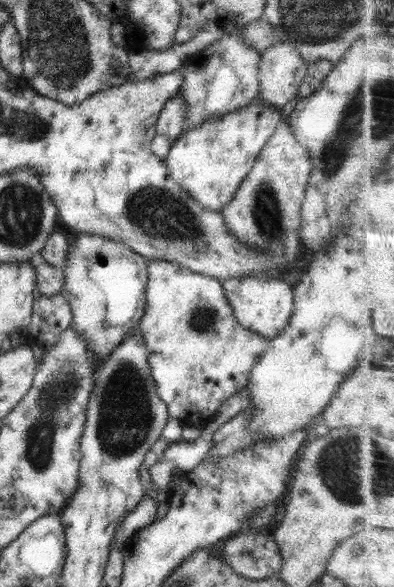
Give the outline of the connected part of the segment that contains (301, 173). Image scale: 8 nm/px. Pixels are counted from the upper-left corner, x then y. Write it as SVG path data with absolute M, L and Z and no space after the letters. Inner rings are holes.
M280 122L256 157L254 166L244 177L233 199L220 211L228 230L240 242L266 253L273 260L273 268L283 271L292 265L300 252L300 231L302 226L301 204L304 202L305 188L311 173L312 163L303 144L294 136L286 122Z

